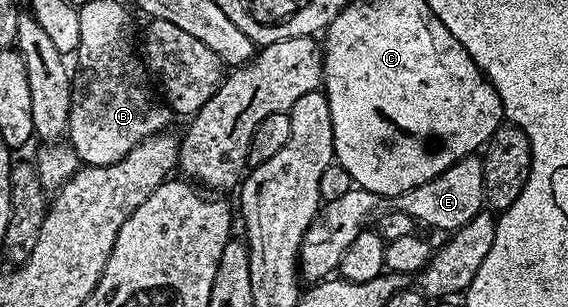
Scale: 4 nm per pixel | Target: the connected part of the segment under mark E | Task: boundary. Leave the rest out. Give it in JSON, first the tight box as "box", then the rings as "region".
{"box":[298,155,486,283],"region":[[[476,155],[458,159],[450,167],[446,167],[442,175],[421,185],[413,185],[410,191],[397,197],[389,197],[387,201],[378,194],[359,187],[346,191],[346,195],[341,195],[339,199],[324,201],[300,244],[298,272],[301,278],[308,283],[331,278],[339,270],[342,254],[350,248],[350,243],[358,239],[361,231],[385,208],[385,205],[394,211],[410,215],[413,221],[421,226],[429,225],[432,229],[448,229],[447,231],[461,229],[486,205],[482,160]]]}

